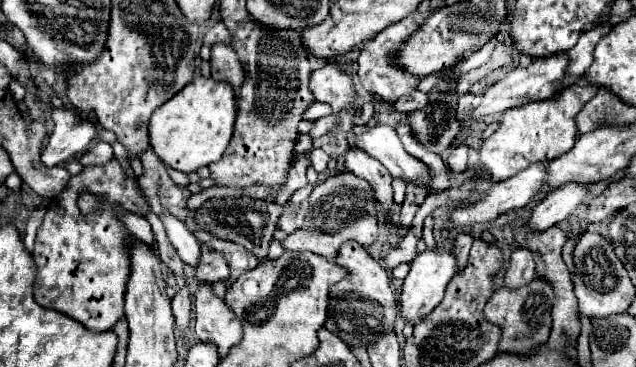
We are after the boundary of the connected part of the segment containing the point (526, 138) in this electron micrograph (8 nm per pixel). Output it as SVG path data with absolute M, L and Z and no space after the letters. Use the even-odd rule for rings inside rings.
M579 81L577 85L563 89L563 93L555 99L531 101L527 105L521 105L521 109L509 109L507 113L503 113L499 129L481 143L479 175L491 181L505 181L517 171L527 169L531 163L551 161L567 153L577 139L575 117L595 93L597 93L595 85L587 85L587 81Z

